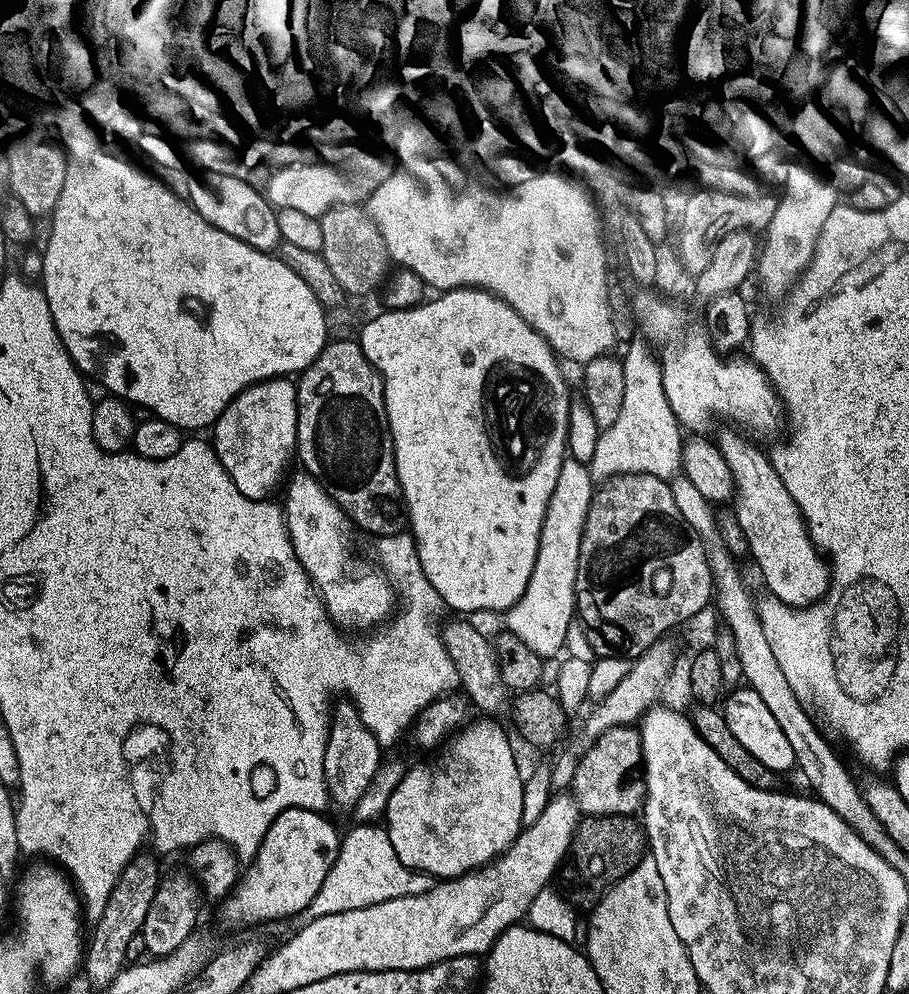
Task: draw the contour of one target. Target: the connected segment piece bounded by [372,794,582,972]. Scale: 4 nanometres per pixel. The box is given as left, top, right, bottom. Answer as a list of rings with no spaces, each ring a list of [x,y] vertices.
[[[556,794],[552,797],[553,800],[537,814],[536,821],[521,827],[515,842],[484,867],[465,876],[441,879],[422,894],[390,898],[372,905],[372,948],[382,948],[382,964],[402,964],[402,972],[415,972],[418,968],[429,968],[432,964],[440,964],[455,956],[480,958],[491,952],[496,939],[507,928],[519,925],[527,917],[528,908],[538,892],[549,887],[548,879],[551,876],[553,879],[563,865],[576,825],[582,819],[580,807],[571,795]]]

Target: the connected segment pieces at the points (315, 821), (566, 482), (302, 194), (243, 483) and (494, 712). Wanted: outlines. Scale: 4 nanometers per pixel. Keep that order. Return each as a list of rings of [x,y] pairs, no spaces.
[[[292,808],[276,814],[266,830],[266,838],[258,846],[256,856],[243,869],[236,881],[234,891],[222,901],[224,920],[228,924],[260,924],[263,920],[284,920],[287,916],[307,913],[314,898],[322,890],[322,884],[328,882],[328,875],[338,858],[341,833],[326,818],[323,811],[310,808]]]
[[[565,458],[562,470],[558,470],[558,482],[554,485],[554,494],[550,494],[546,518],[542,522],[530,582],[522,598],[518,598],[518,602],[506,613],[507,631],[522,638],[522,642],[526,642],[526,646],[530,646],[530,650],[542,658],[556,656],[559,652],[561,655],[565,651],[567,631],[577,615],[578,554],[593,491],[594,481],[589,465],[584,460]]]
[[[364,152],[356,161],[335,168],[332,164],[291,164],[286,168],[276,168],[273,176],[269,178],[268,185],[263,185],[264,197],[272,203],[273,208],[279,210],[299,210],[302,214],[310,214],[317,218],[324,216],[332,208],[343,204],[359,205],[367,201],[370,193],[394,170],[380,156],[372,152]]]
[[[277,378],[251,384],[238,393],[222,410],[211,429],[210,443],[222,462],[226,474],[251,500],[266,500],[273,494],[280,475],[288,463],[293,463],[296,450],[298,406],[296,385],[291,379]]]
[[[456,618],[448,625],[439,629],[442,642],[457,667],[459,687],[463,695],[473,705],[481,708],[483,715],[488,718],[504,718],[510,712],[510,690],[500,673],[500,663],[496,660],[496,650],[491,639],[488,640],[472,624],[467,624],[467,619]]]

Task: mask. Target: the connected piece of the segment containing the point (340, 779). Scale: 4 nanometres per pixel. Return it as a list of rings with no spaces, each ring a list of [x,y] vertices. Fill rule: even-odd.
[[[337,703],[330,712],[328,741],[324,755],[325,784],[328,798],[333,805],[340,808],[355,809],[363,794],[371,787],[382,763],[380,744],[377,733],[364,725],[365,717],[355,703]],[[337,707],[337,708],[336,708]],[[364,719],[364,720],[363,720]],[[377,740],[377,741],[376,741]]]

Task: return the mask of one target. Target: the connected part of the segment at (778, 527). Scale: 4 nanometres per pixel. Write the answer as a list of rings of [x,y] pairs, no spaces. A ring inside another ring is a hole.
[[[726,428],[716,438],[722,456],[730,466],[734,507],[738,523],[749,542],[751,559],[756,559],[767,591],[791,608],[807,608],[828,592],[830,569],[827,559],[810,538],[802,514],[786,490],[786,482],[774,470],[769,453],[762,452],[749,437]]]

